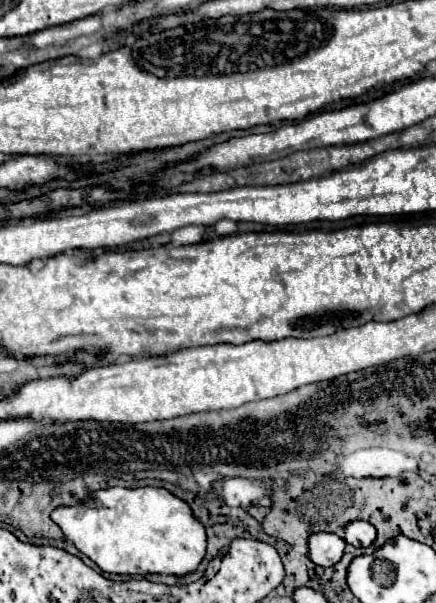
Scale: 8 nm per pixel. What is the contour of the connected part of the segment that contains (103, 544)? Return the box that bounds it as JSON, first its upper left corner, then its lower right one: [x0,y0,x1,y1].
[51,487,205,575]

